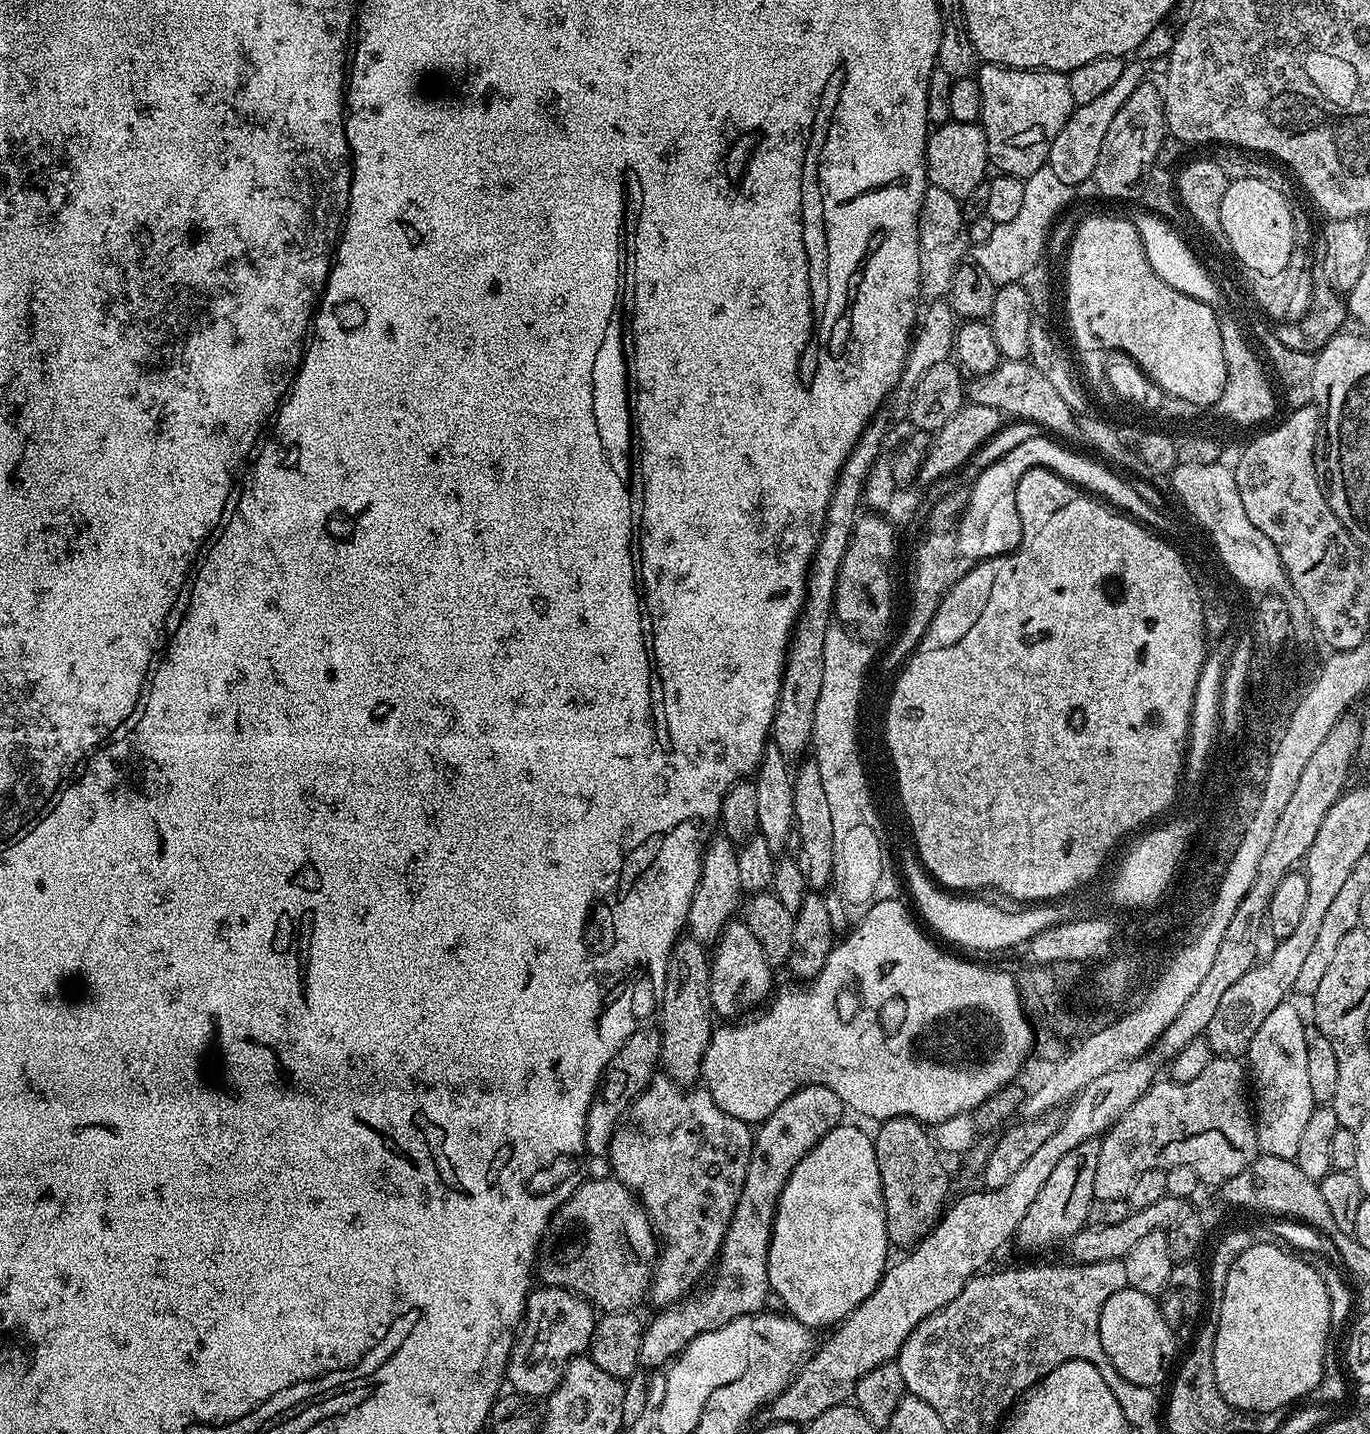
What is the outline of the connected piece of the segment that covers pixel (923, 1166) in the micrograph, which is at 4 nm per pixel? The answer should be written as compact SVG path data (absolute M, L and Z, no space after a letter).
M895 1116L892 1120L885 1120L879 1125L880 1128L877 1132L874 1132L874 1143L876 1145L876 1157L878 1158L878 1174L880 1175L880 1181L882 1182L882 1198L884 1199L884 1221L886 1222L886 1230L888 1231L888 1243L895 1246L896 1244L900 1250L911 1250L924 1239L925 1236L931 1232L936 1221L944 1215L946 1211L946 1205L949 1203L950 1195L948 1196L948 1172L944 1169L944 1164L941 1153L938 1151L933 1137L930 1135L929 1129L925 1127L921 1121L910 1118L909 1116Z

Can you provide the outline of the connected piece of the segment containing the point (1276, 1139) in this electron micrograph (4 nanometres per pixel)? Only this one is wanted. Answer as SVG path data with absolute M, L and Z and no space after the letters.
M1291 1002L1279 1004L1270 1010L1266 1022L1258 1026L1258 1034L1254 1034L1246 1053L1250 1084L1254 1089L1256 1146L1266 1156L1295 1160L1298 1138L1314 1107L1306 1078L1305 1027L1306 1021Z

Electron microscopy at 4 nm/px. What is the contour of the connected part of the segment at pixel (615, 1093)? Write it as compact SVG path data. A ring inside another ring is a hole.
M637 1027L636 1031L630 1034L630 1038L626 1038L624 1045L616 1051L614 1058L610 1058L603 1076L600 1077L600 1085L592 1095L584 1131L584 1147L587 1155L607 1157L608 1146L612 1142L612 1135L616 1132L616 1125L627 1112L629 1104L647 1088L652 1077L657 1075L659 1064L659 1027Z

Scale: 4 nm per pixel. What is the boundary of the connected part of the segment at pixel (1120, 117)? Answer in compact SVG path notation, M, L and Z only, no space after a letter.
M1142 82L1126 98L1122 110L1110 122L1106 138L1102 138L1102 150L1098 150L1098 166L1094 166L1092 180L1104 196L1113 196L1120 200L1132 192L1132 187L1139 185L1148 176L1156 163L1158 150L1166 142L1166 125L1164 122L1164 94L1159 83Z

